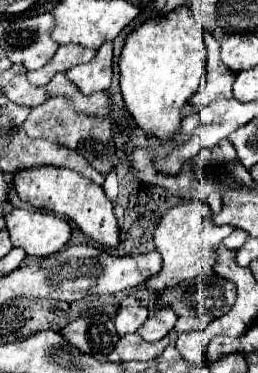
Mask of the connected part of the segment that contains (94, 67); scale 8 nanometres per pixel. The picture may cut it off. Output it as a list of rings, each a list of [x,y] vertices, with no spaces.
[[[102,44],[92,62],[70,68],[66,78],[72,80],[86,96],[108,90],[112,84],[112,44]]]

